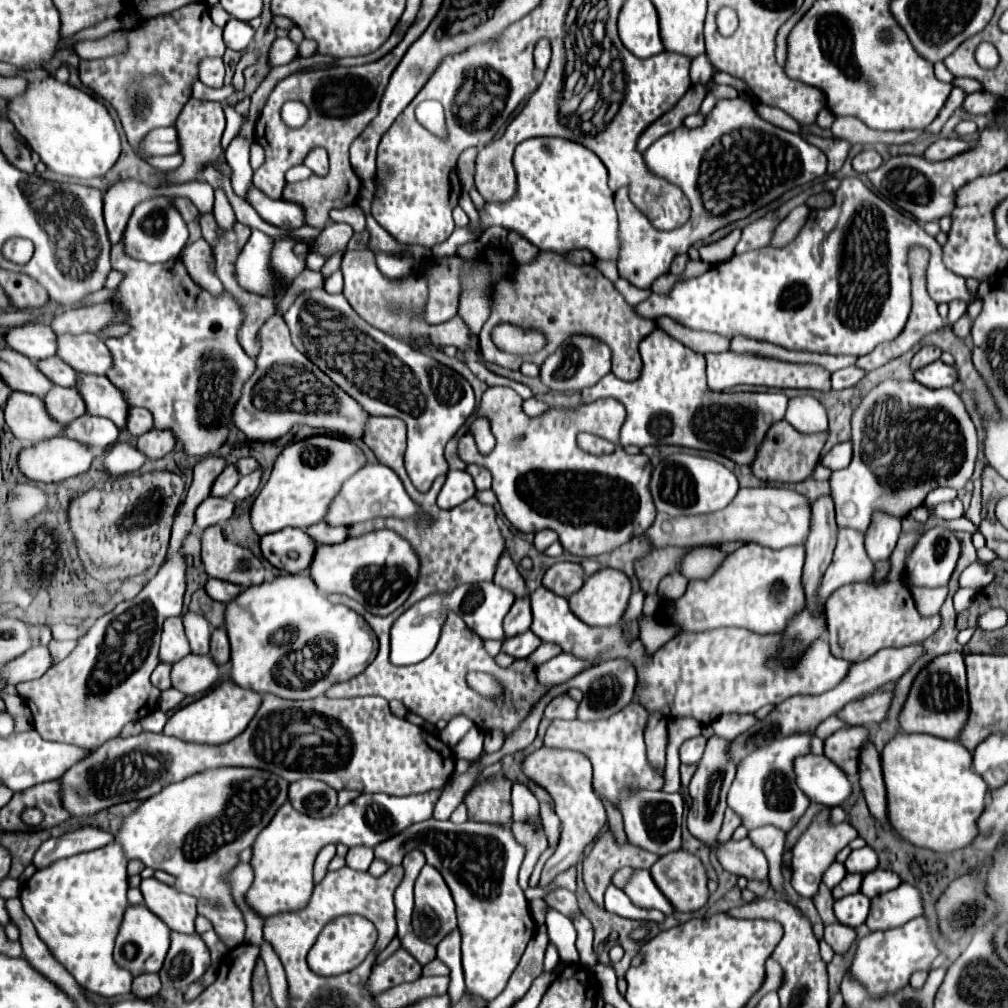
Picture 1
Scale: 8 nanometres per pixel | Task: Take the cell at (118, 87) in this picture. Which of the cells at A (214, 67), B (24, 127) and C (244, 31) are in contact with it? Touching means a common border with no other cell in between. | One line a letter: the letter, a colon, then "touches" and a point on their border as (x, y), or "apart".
A: touches (203, 58)
B: touches (95, 95)
C: touches (223, 39)

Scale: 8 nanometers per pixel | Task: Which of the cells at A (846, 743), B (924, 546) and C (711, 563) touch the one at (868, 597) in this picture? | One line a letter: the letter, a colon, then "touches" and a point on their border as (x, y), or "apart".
A: apart
B: touches (908, 551)
C: apart

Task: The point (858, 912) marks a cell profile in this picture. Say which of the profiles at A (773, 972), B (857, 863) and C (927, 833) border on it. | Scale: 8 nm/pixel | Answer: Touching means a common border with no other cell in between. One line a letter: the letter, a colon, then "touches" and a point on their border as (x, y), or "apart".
A: apart
B: apart
C: apart

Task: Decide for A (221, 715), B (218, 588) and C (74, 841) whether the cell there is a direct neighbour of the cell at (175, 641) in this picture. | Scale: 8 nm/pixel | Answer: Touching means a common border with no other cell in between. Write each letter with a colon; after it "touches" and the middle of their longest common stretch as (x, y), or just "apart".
A: apart
B: apart
C: apart

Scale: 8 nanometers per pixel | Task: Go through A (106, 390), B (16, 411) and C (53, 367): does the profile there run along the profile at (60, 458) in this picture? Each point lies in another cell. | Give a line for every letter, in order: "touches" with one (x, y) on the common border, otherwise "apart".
A: apart
B: touches (45, 440)
C: apart

